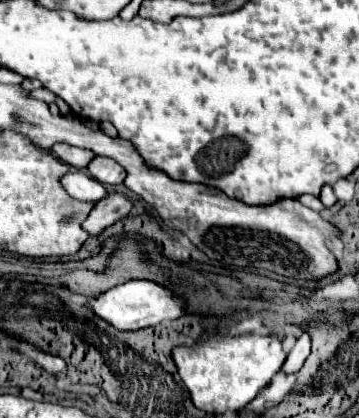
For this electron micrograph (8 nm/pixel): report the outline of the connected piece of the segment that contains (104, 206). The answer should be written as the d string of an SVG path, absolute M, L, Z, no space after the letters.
M108 194L108 198L100 200L94 210L84 220L84 230L90 236L100 236L108 226L126 218L132 210L132 202L124 194Z

